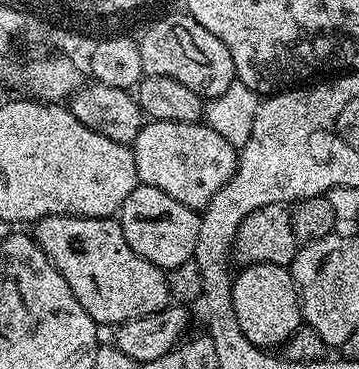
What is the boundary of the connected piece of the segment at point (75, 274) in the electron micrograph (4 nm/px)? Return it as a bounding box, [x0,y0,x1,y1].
[33,217,171,326]

